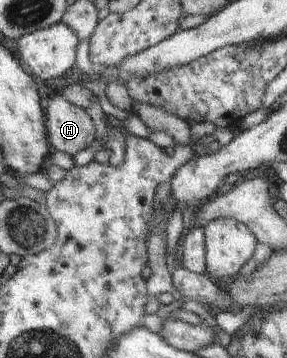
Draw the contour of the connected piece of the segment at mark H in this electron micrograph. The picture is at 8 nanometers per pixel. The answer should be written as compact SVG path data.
M61 93L50 100L46 118L49 142L55 149L75 156L77 152L97 144L91 116Z

